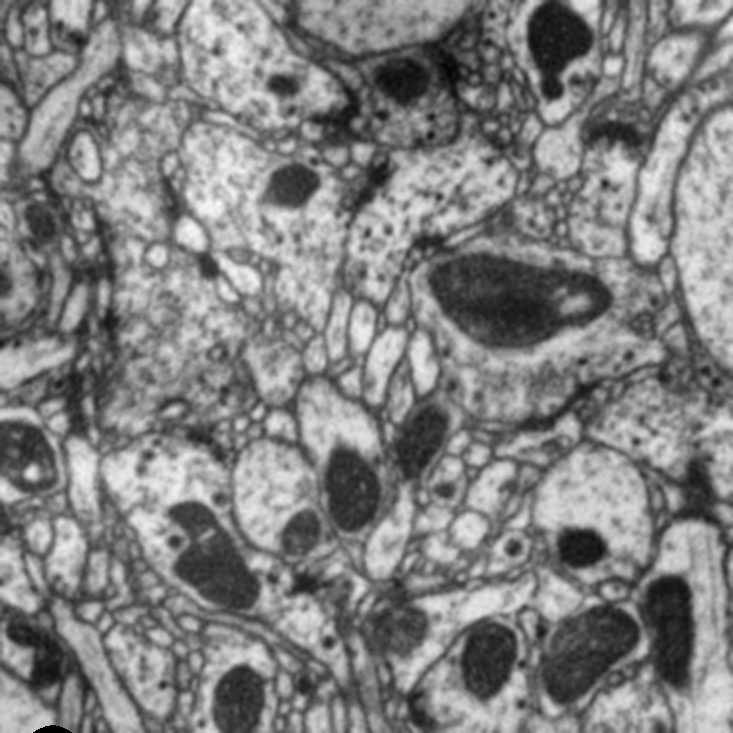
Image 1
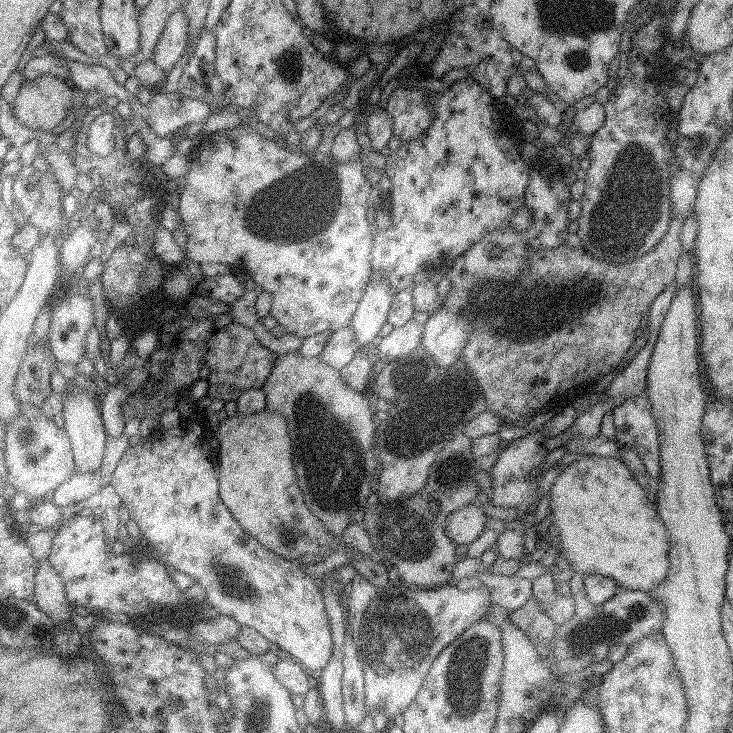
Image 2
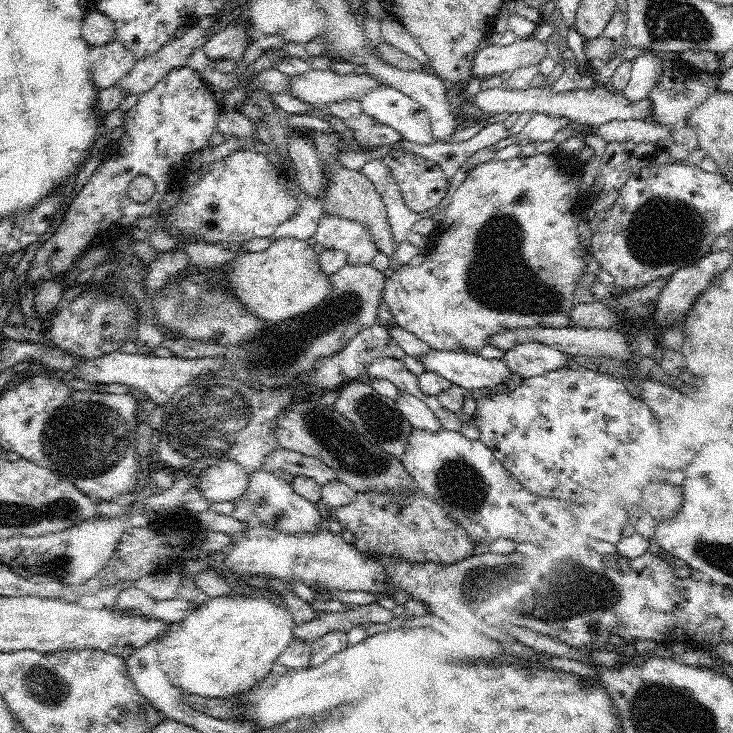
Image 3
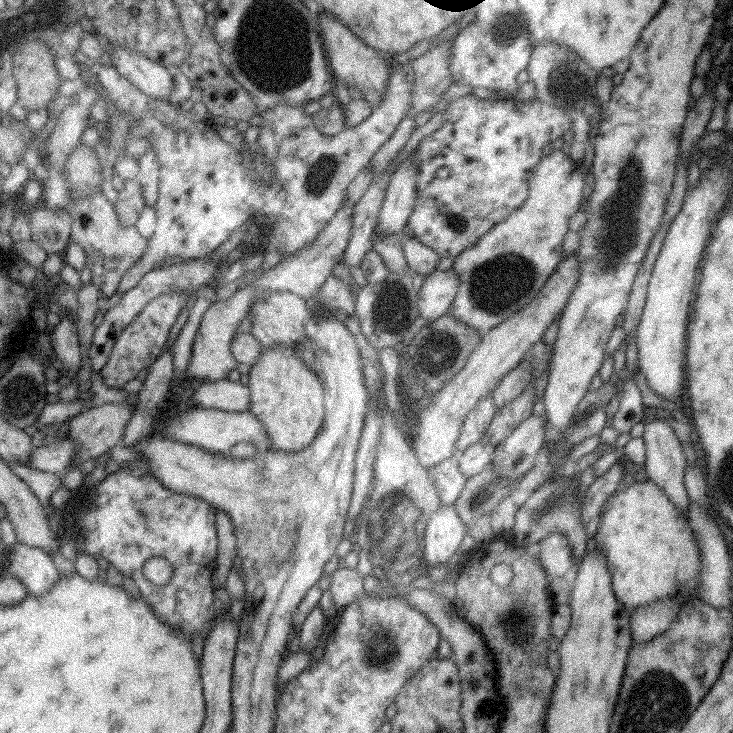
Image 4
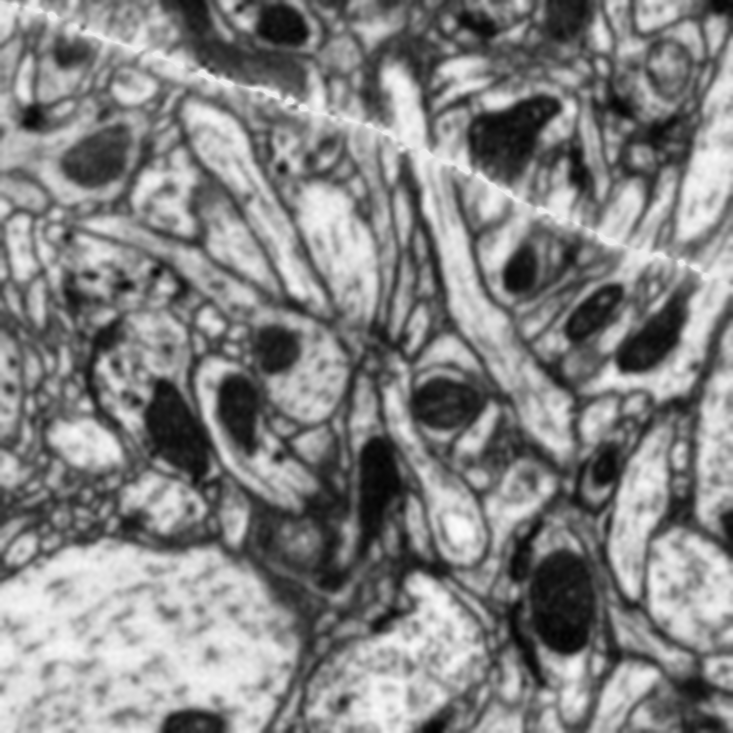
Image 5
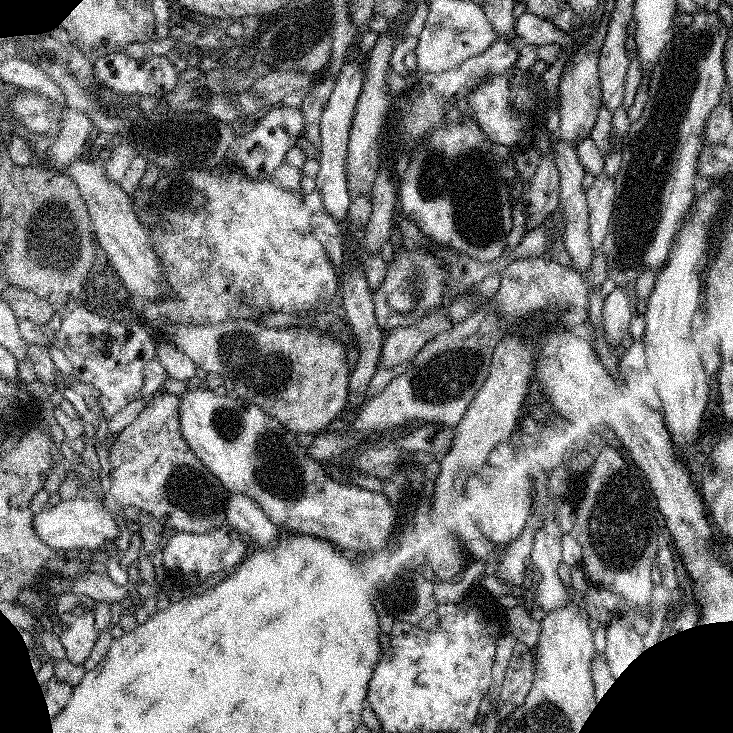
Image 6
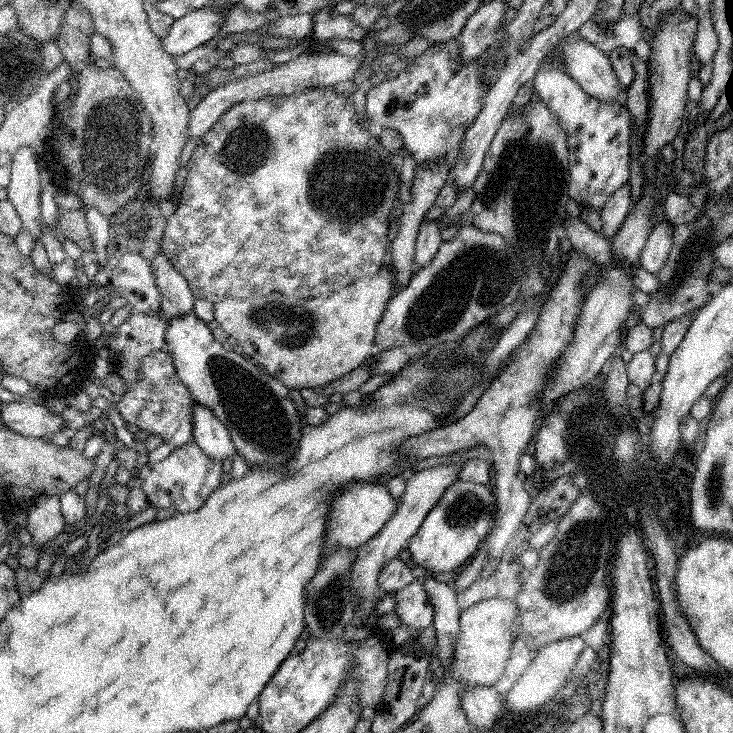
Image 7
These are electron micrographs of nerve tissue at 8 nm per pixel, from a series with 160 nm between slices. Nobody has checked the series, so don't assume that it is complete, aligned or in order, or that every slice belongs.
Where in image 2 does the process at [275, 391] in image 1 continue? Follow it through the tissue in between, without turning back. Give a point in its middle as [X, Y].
[236, 364]

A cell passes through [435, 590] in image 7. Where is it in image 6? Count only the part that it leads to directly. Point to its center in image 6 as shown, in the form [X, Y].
[480, 546]

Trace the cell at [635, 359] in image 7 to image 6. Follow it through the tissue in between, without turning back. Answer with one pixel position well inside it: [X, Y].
[616, 315]

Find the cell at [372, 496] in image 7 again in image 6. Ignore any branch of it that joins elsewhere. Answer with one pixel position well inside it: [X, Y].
[250, 451]

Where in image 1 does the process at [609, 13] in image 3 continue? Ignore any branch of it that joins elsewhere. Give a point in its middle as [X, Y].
[2, 113]

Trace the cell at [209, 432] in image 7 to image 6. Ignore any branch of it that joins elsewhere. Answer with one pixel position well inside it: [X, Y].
[244, 512]

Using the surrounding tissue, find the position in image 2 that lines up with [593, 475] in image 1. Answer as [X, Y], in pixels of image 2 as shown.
[587, 474]

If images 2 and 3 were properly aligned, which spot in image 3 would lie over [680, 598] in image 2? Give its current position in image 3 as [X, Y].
[160, 696]

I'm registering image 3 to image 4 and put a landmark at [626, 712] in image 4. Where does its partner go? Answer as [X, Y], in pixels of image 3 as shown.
[42, 664]

